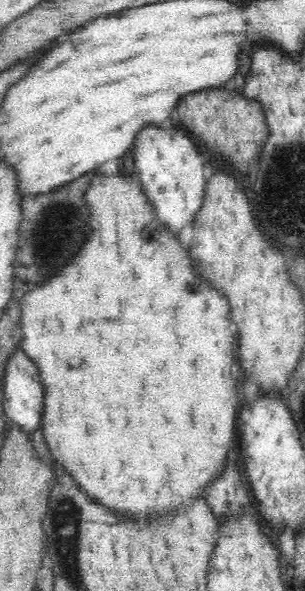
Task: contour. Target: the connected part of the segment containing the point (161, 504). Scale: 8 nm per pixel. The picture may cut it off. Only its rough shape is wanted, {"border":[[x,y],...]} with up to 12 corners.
{"border":[[135,173],[19,300],[59,470],[156,512],[235,451],[230,302]]}

